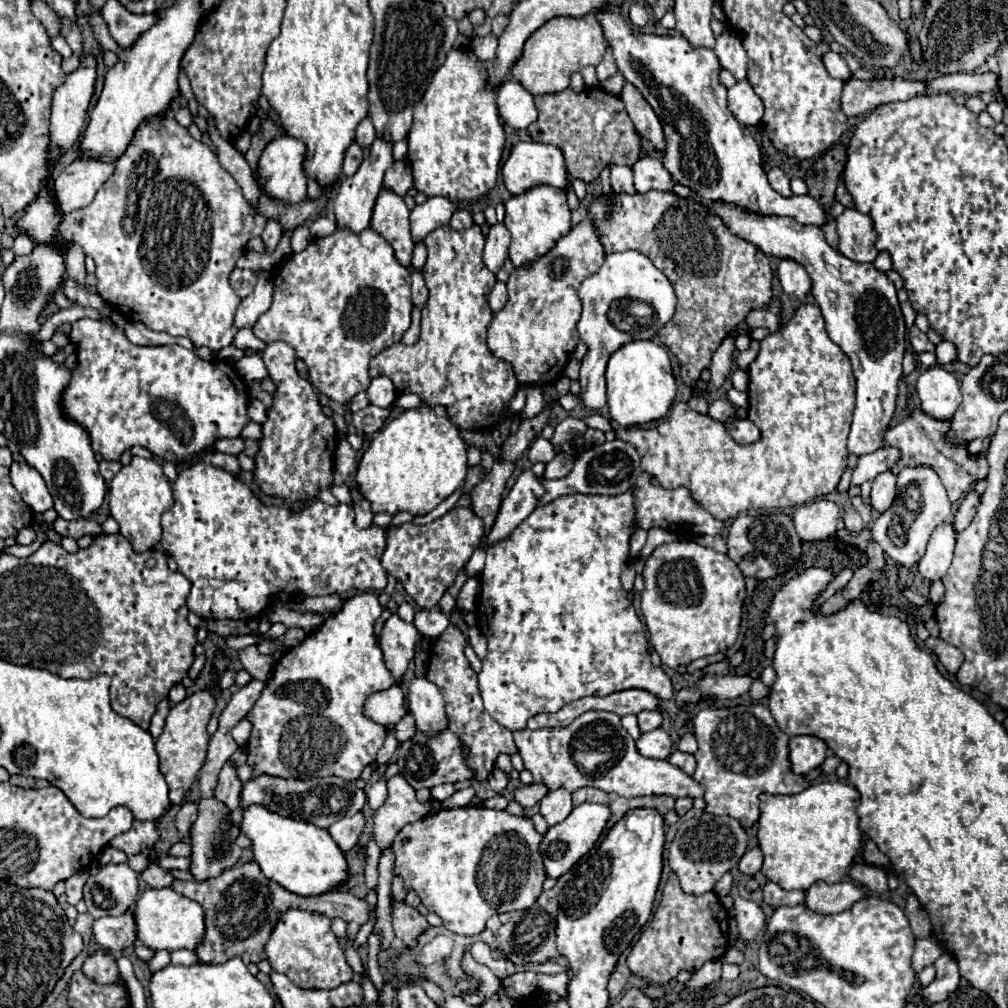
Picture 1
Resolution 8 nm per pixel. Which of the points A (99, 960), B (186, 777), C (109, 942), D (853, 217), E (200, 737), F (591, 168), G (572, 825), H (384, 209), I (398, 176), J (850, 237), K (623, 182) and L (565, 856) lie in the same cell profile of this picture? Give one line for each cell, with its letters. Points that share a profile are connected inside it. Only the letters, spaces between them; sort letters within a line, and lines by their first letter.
A
B E
C
D J
F
G L
H
I
K

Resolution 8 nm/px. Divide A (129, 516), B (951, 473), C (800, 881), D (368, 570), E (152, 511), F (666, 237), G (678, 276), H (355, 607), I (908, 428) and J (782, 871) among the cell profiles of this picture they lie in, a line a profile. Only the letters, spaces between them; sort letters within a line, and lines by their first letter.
A E
B I
C J
D
F G
H

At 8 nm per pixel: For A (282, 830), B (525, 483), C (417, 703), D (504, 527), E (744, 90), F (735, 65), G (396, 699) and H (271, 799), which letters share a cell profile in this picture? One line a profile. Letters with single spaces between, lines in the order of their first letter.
A
B D
C
E
F
G
H

